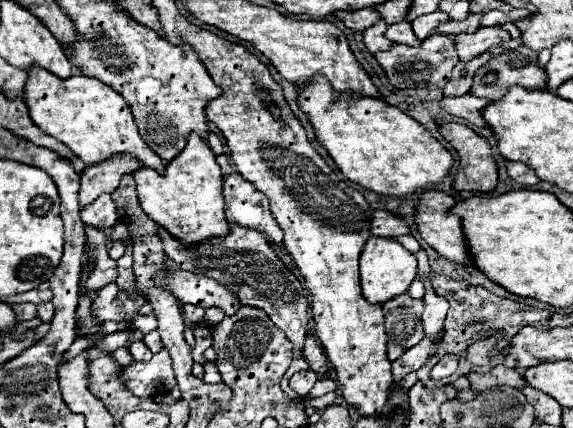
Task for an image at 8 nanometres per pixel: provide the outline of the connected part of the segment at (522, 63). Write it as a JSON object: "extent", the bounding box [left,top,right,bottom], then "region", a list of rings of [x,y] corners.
{"extent":[471,46,547,100],"region":[[[519,46],[517,50],[509,50],[503,52],[499,56],[493,56],[487,64],[483,64],[475,78],[473,78],[473,86],[471,86],[471,94],[479,96],[479,98],[487,98],[487,100],[499,100],[505,96],[505,92],[511,86],[523,86],[523,88],[537,88],[537,90],[547,90],[547,74],[543,72],[541,66],[537,66],[537,52],[527,48],[527,46]]]}

